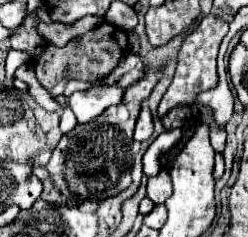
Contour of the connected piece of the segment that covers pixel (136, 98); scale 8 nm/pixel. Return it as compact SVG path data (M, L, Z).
M146 72L134 86L126 88L126 94L118 106L110 106L104 114L88 124L78 124L74 130L64 134L58 146L52 150L52 158L46 164L50 178L62 192L70 206L78 206L86 200L104 200L122 192L130 182L132 170L132 132L140 112L140 104L150 96L152 88L160 80L160 72Z

